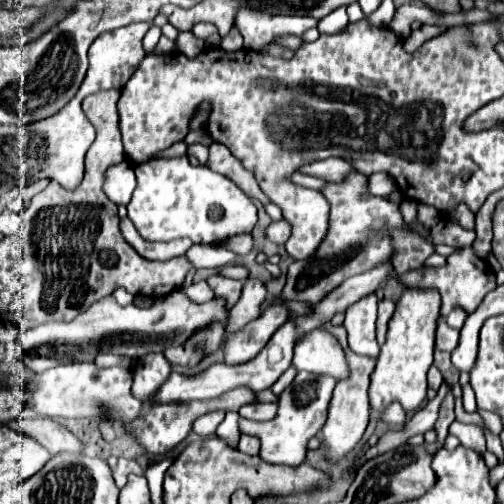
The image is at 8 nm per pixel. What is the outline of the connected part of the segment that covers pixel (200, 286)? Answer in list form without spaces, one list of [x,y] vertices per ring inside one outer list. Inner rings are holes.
[[[206,281],[192,283],[188,289],[184,287],[184,291],[186,291],[188,297],[192,297],[196,303],[202,303],[202,301],[208,301],[208,299],[214,297],[214,291],[212,291],[212,287],[210,287]]]

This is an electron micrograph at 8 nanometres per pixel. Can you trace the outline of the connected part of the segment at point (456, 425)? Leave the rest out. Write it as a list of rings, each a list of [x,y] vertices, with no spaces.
[[[454,421],[450,425],[450,435],[456,435],[464,447],[476,449],[480,455],[484,455],[486,439],[484,439],[484,433],[482,433],[482,429],[478,425],[466,425],[466,423]]]

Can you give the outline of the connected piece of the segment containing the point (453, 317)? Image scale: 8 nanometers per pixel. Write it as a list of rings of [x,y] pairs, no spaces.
[[[454,307],[454,309],[450,311],[450,315],[446,317],[446,323],[448,323],[450,327],[454,327],[454,329],[462,329],[466,317],[468,317],[468,313],[466,313],[462,307]]]

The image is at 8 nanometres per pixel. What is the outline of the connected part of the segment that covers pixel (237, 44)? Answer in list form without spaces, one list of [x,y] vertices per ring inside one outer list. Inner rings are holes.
[[[233,25],[230,33],[222,39],[221,47],[228,52],[243,48],[243,37],[235,25]]]

